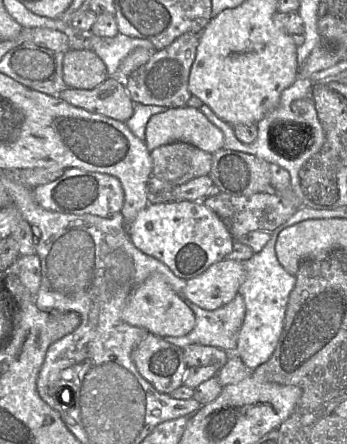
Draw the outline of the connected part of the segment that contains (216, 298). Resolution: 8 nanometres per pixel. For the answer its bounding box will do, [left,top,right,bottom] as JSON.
[184,259,245,310]

